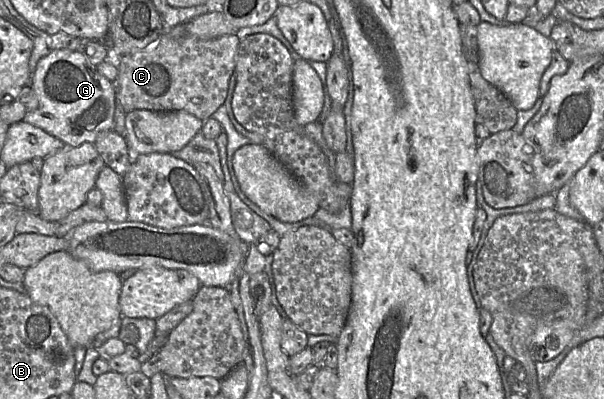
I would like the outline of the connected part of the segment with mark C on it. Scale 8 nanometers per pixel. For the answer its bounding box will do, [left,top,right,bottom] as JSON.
[114,24,239,122]

